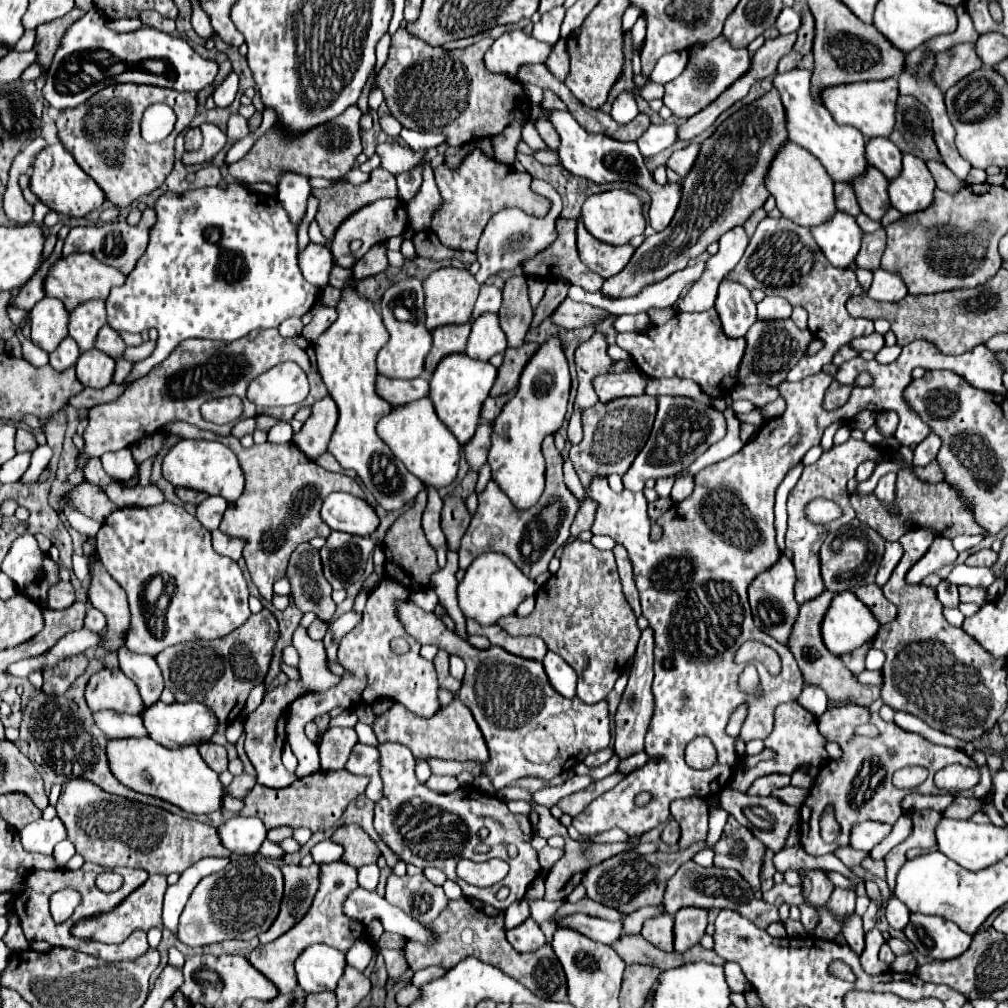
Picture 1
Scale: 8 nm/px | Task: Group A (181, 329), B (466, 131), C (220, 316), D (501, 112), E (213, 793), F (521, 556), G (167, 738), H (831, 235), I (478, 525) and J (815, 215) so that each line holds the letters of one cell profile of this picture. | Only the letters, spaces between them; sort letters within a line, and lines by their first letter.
A C
B D
E
F I
G
H
J

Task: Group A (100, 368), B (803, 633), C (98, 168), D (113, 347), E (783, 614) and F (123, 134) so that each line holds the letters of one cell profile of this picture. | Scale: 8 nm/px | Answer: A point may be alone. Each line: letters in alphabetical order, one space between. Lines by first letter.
A
B
C F
D
E

